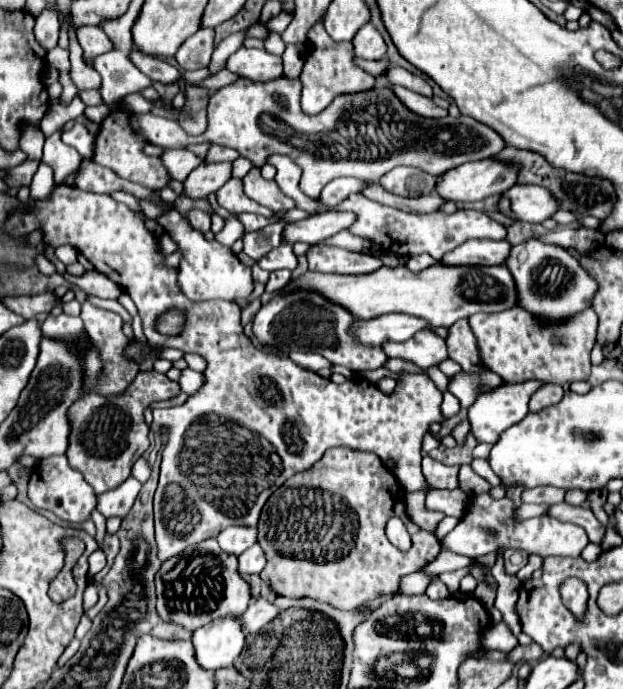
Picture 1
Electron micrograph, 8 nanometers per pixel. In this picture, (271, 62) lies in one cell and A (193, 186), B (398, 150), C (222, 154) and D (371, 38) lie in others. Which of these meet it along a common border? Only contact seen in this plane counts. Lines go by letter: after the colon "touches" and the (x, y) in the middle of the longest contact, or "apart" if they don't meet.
A: apart
B: touches (261, 80)
C: apart
D: apart

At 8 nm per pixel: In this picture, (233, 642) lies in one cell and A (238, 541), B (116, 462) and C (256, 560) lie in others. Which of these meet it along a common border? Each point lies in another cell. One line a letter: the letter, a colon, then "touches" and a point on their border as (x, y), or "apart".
A: apart
B: apart
C: apart

